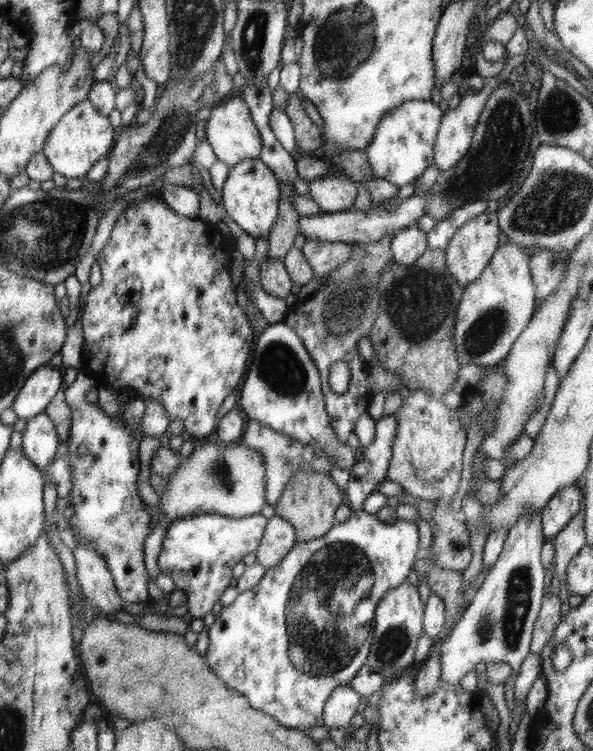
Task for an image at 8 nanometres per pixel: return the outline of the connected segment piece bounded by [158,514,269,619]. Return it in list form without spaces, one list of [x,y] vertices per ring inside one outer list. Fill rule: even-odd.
[[[202,514],[182,518],[168,526],[158,556],[160,571],[170,575],[188,598],[188,613],[198,619],[220,600],[232,580],[234,564],[250,552],[256,552],[263,538],[264,526],[269,522],[261,514],[248,517],[222,517],[218,514]]]

